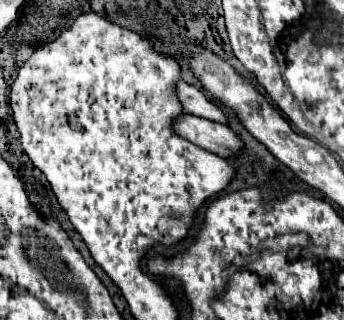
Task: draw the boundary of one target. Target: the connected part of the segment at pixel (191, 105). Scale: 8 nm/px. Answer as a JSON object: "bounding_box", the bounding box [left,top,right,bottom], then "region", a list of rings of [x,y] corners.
{"bounding_box":[177,80,227,124],"region":[[[181,80],[181,82],[177,82],[177,94],[187,112],[191,112],[195,116],[203,116],[203,118],[219,122],[219,124],[227,124],[227,112],[221,106],[217,106],[201,88],[191,86]]]}

